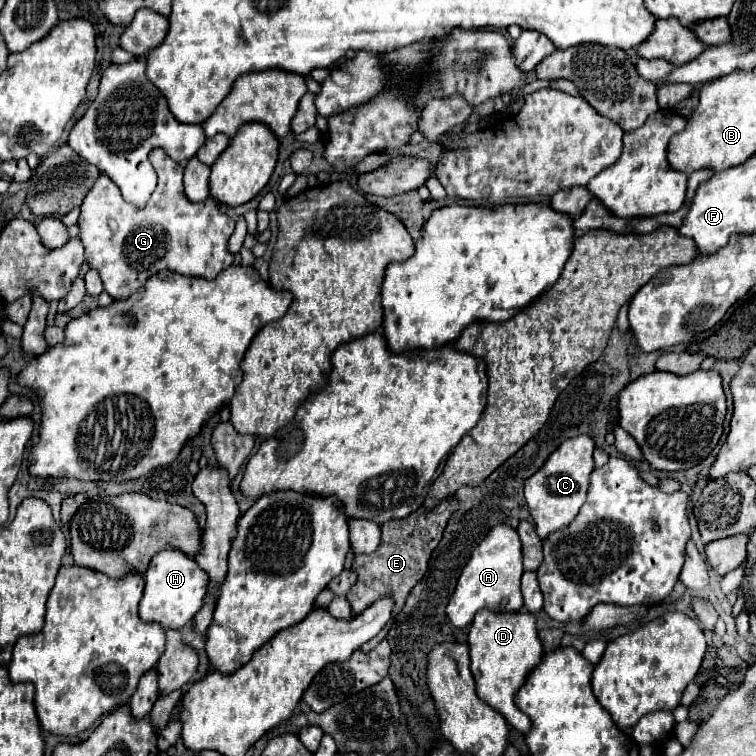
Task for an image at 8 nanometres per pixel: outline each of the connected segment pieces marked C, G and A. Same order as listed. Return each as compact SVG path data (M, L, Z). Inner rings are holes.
M582 434L578 438L570 438L570 442L562 442L562 446L558 446L558 450L550 454L546 466L542 466L538 474L532 474L526 480L524 496L540 538L546 538L550 532L568 526L574 520L574 516L580 512L586 500L588 478L590 472L594 470L592 452L594 452L594 440L590 436Z
M162 148L150 150L148 160L158 174L158 186L144 208L126 202L118 186L106 174L96 180L80 206L78 238L86 250L86 262L90 268L98 270L104 290L112 300L130 298L150 276L162 270L210 280L234 262L234 256L226 250L234 222L218 210L216 200L190 202L182 186L184 168L168 158Z
M494 526L490 534L472 550L470 562L466 564L466 570L462 570L458 578L458 586L446 606L446 614L450 622L458 628L464 628L472 622L474 614L480 608L498 610L502 600L508 600L506 610L518 612L522 608L522 592L520 592L520 578L522 578L522 544L518 538L516 528L512 526Z

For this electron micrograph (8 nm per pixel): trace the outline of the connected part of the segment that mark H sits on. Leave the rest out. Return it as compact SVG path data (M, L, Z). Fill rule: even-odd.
M162 550L158 552L152 562L148 572L144 574L144 596L140 600L140 618L144 622L156 622L164 630L180 630L184 624L188 624L194 614L202 608L204 604L204 594L206 594L206 574L198 568L198 564L188 558L186 554L178 550Z

